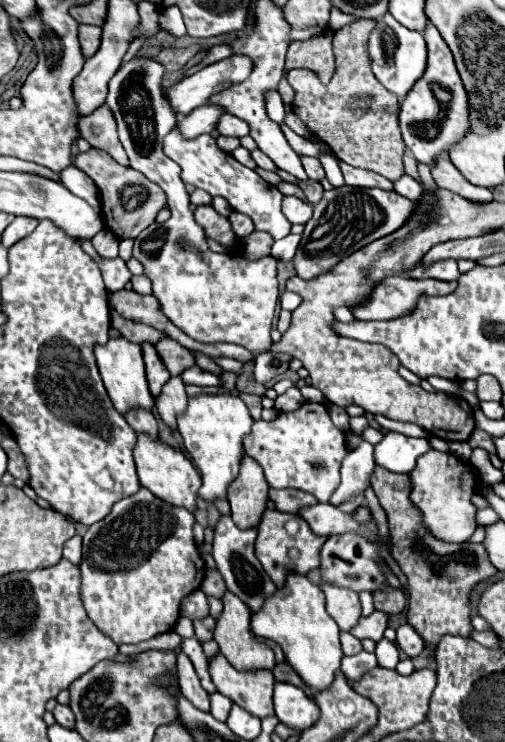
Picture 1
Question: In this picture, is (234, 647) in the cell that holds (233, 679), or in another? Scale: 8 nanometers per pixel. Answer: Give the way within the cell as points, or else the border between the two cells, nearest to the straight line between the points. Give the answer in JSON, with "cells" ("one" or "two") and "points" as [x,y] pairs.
{"cells":"two","points":[[219,653],[222,653],[230,661],[230,664],[232,664],[232,666],[236,668],[236,670],[273,670]]}

